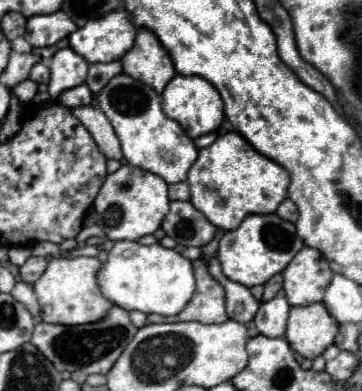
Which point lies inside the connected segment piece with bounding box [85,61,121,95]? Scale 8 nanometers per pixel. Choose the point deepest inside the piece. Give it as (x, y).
(100, 74)

